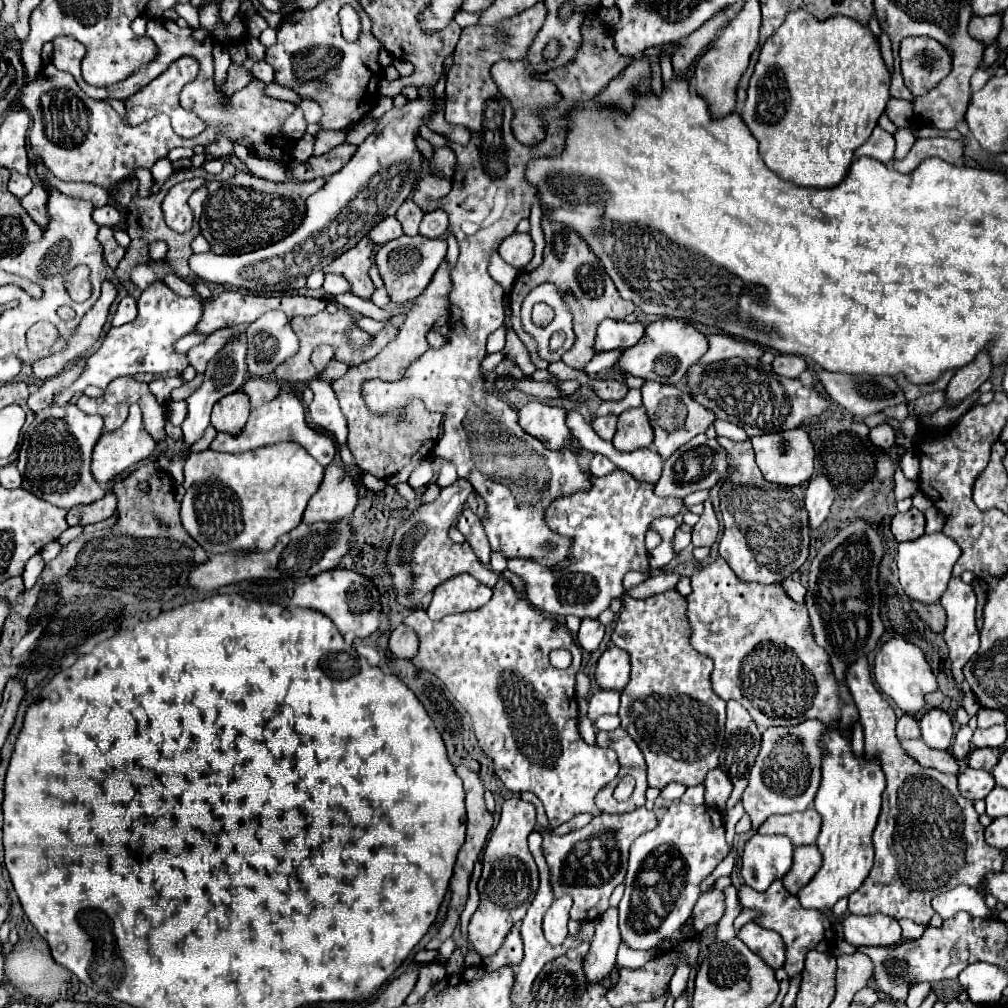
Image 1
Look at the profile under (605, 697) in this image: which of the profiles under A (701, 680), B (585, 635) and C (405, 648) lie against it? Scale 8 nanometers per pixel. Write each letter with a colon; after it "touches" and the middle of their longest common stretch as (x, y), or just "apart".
A: touches (619, 703)
B: apart
C: apart

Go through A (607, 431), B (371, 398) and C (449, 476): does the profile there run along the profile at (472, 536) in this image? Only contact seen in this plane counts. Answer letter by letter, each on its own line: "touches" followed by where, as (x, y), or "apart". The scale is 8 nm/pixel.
A: apart
B: touches (486, 536)
C: apart

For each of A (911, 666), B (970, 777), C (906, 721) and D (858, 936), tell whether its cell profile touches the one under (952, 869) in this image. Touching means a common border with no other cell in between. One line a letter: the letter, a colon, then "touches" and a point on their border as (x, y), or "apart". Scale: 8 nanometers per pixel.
A: touches (878, 688)
B: touches (960, 791)
C: touches (895, 728)
D: touches (873, 914)

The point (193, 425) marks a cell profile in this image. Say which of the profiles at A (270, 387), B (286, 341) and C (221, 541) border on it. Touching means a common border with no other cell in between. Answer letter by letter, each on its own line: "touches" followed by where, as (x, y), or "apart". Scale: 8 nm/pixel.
A: touches (243, 383)
B: touches (246, 354)
C: touches (183, 467)

